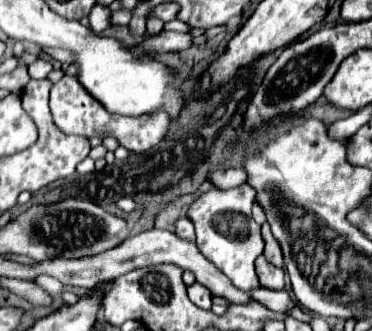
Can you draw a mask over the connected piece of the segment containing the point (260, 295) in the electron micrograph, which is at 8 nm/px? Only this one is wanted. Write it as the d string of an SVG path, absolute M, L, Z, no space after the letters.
M262 287L262 289L252 291L250 295L252 295L258 303L268 305L268 309L272 309L272 311L290 311L290 309L298 307L296 301L292 301L286 291L270 291L270 289L264 289L264 287Z

